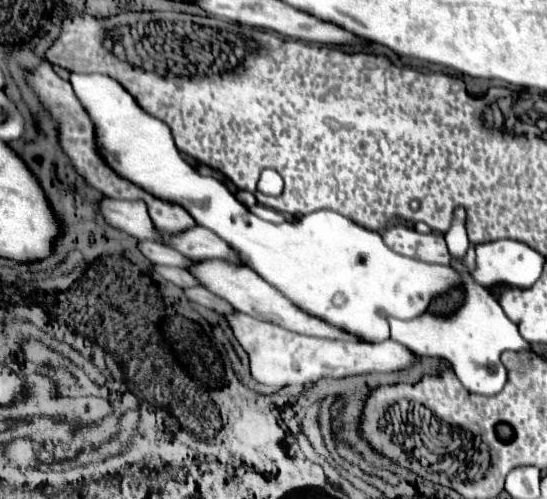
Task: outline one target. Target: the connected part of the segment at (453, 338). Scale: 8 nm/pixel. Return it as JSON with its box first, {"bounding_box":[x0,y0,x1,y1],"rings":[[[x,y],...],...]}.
{"bounding_box":[390,207,530,395],"rings":[[[462,207],[456,209],[452,225],[444,233],[448,249],[454,255],[452,267],[456,267],[458,271],[464,271],[466,297],[464,297],[462,307],[450,317],[432,315],[426,311],[424,315],[410,319],[410,321],[392,319],[390,331],[392,331],[394,341],[416,351],[416,355],[446,359],[452,365],[452,371],[456,373],[460,383],[468,391],[478,393],[478,395],[496,395],[506,383],[506,369],[500,361],[500,355],[504,351],[518,351],[518,353],[526,351],[526,353],[530,353],[530,343],[526,339],[522,339],[522,335],[518,333],[518,327],[504,315],[500,303],[492,297],[492,293],[484,287],[478,287],[472,279],[468,279],[466,267],[460,263],[460,257],[466,253],[466,249],[470,245],[468,237],[466,237],[466,227],[464,227],[466,215],[462,211],[464,211]]]}

